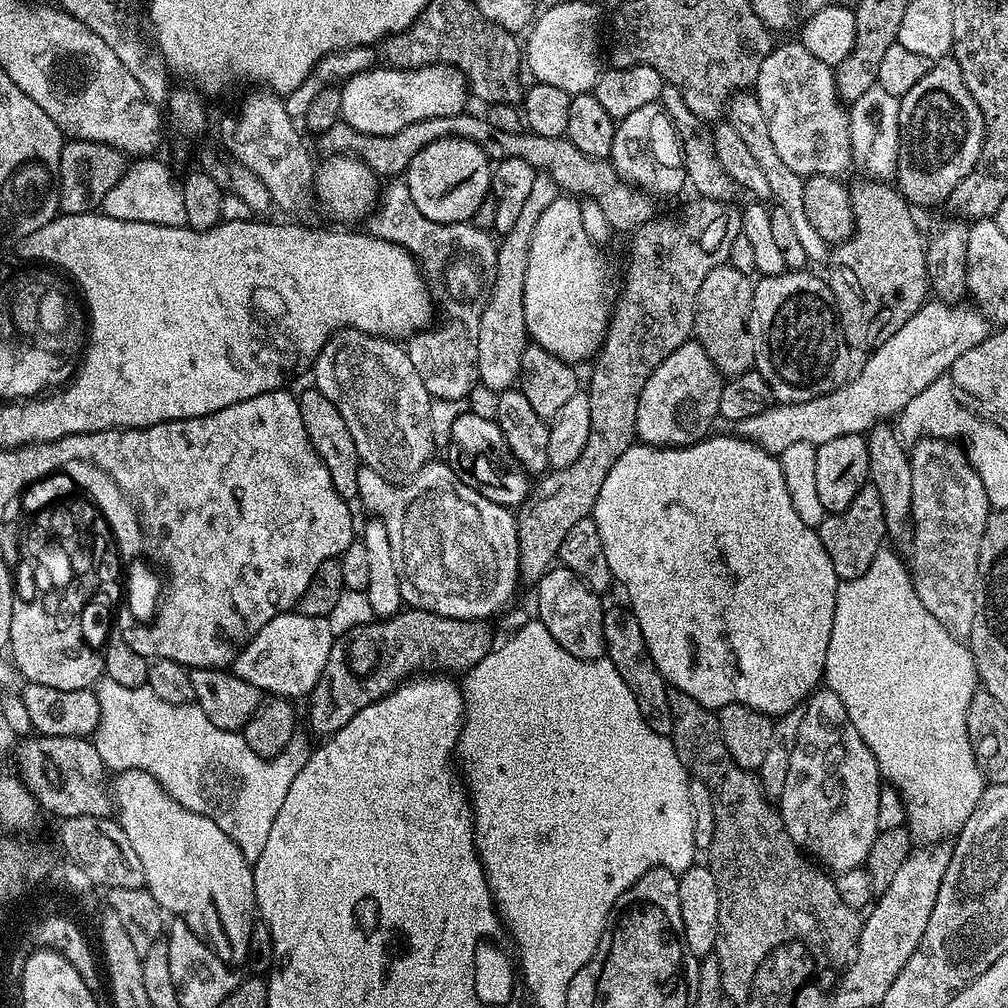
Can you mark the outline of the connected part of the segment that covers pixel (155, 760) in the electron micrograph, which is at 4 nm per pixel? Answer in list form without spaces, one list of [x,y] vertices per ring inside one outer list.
[[[107,678],[95,685],[98,698],[100,725],[94,733],[94,743],[98,750],[98,758],[102,758],[105,769],[117,772],[145,772],[171,794],[186,810],[194,810],[206,818],[210,818],[228,834],[232,841],[242,850],[249,862],[255,862],[258,854],[266,850],[266,838],[270,838],[270,829],[274,826],[274,818],[278,818],[278,810],[282,810],[282,802],[290,791],[290,782],[306,766],[313,754],[313,745],[308,745],[309,737],[297,734],[290,738],[286,750],[272,760],[263,760],[250,746],[246,746],[246,738],[240,732],[222,730],[206,718],[199,704],[171,704],[162,702],[154,690],[147,686],[135,688],[122,686]]]

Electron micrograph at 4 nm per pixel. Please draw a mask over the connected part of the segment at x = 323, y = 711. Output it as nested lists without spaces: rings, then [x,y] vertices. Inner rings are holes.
[[[408,608],[401,611],[395,616],[387,618],[376,618],[371,621],[373,624],[356,624],[353,628],[348,628],[344,633],[337,635],[330,646],[330,658],[326,658],[326,666],[322,666],[322,674],[318,678],[318,682],[313,686],[310,695],[307,697],[308,703],[308,724],[312,727],[311,735],[313,737],[327,738],[333,736],[338,730],[342,730],[342,726],[346,726],[346,722],[350,722],[350,718],[354,718],[354,714],[358,714],[358,710],[362,710],[366,706],[376,704],[383,696],[389,696],[395,688],[399,688],[405,680],[415,677],[417,674],[423,673],[425,670],[439,670],[444,674],[456,674],[452,672],[467,673],[468,669],[473,668],[480,659],[494,647],[494,639],[492,640],[491,623],[488,620],[455,620],[454,618],[446,618],[445,616],[435,616],[433,612],[426,610],[418,610],[417,608]]]

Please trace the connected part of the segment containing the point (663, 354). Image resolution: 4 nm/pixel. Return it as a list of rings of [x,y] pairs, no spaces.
[[[692,198],[681,210],[680,216],[673,220],[653,218],[631,233],[632,253],[629,254],[628,265],[624,268],[624,285],[618,288],[616,304],[614,300],[611,305],[604,341],[594,357],[596,365],[593,366],[592,377],[586,385],[590,398],[590,435],[586,438],[586,447],[582,454],[578,454],[577,460],[570,462],[570,466],[543,473],[537,479],[540,481],[531,485],[527,499],[519,505],[515,513],[520,543],[520,579],[525,585],[535,585],[553,567],[554,561],[560,555],[562,538],[566,538],[574,522],[582,522],[591,517],[592,511],[596,509],[598,494],[602,491],[602,482],[606,482],[606,474],[610,474],[614,462],[618,462],[618,458],[622,458],[622,454],[626,454],[626,450],[636,440],[638,398],[642,394],[642,386],[646,386],[646,378],[650,378],[656,367],[666,358],[670,358],[670,354],[674,354],[678,346],[689,343],[698,290],[710,270],[728,263],[730,246],[734,246],[734,238],[742,235],[742,212],[734,205],[735,203],[723,200]]]

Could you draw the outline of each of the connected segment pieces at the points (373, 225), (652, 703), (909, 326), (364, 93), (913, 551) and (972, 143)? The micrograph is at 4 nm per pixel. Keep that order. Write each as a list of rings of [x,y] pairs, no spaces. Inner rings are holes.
[[[407,183],[389,184],[392,185],[385,192],[383,189],[379,193],[378,203],[367,217],[367,235],[402,246],[415,258],[439,315],[440,312],[444,315],[440,324],[438,320],[423,332],[408,337],[406,347],[410,363],[414,365],[414,370],[418,370],[418,378],[422,378],[433,398],[463,401],[479,381],[479,322],[482,321],[495,280],[497,241],[492,241],[472,222],[430,222],[430,218],[426,218],[426,214],[414,206]]]
[[[627,606],[621,608],[605,607],[604,621],[602,622],[604,635],[604,650],[606,658],[614,662],[618,674],[622,674],[622,682],[630,686],[630,694],[638,702],[638,714],[654,734],[671,737],[672,715],[668,705],[668,689],[664,676],[654,666],[654,658],[646,650],[646,638],[642,638],[642,626],[638,626],[638,618],[634,618],[632,609]]]
[[[929,299],[914,314],[914,318],[908,319],[891,338],[886,338],[882,346],[872,349],[865,359],[869,360],[860,368],[860,376],[853,375],[841,388],[835,388],[832,392],[822,394],[818,398],[810,398],[806,402],[773,403],[772,407],[762,410],[762,414],[754,414],[754,418],[735,421],[735,435],[757,444],[759,448],[765,448],[767,452],[779,454],[793,442],[810,442],[819,446],[830,442],[830,438],[838,438],[842,434],[867,433],[876,423],[887,421],[903,412],[910,398],[918,398],[918,394],[922,394],[922,390],[926,390],[930,382],[945,375],[952,369],[954,362],[958,362],[962,354],[966,354],[966,350],[974,350],[974,346],[978,346],[978,342],[982,342],[989,334],[990,321],[979,307],[968,302],[944,304],[941,300]]]
[[[427,64],[421,68],[373,66],[343,81],[340,120],[367,136],[398,134],[410,122],[426,118],[457,116],[465,111],[470,85],[456,68],[448,64]]]
[[[929,434],[913,444],[916,445],[910,448],[912,542],[907,549],[906,567],[918,598],[922,598],[922,606],[926,606],[926,610],[930,610],[930,614],[934,614],[934,618],[946,626],[951,636],[966,638],[970,634],[970,626],[974,626],[978,550],[982,546],[982,534],[990,515],[990,501],[982,486],[982,478],[959,443]]]
[[[951,54],[935,61],[928,72],[911,90],[906,90],[900,99],[900,153],[896,163],[895,187],[909,205],[941,204],[948,195],[974,170],[984,145],[984,119],[982,110],[978,110],[978,102],[970,98],[970,90],[966,90],[966,82],[962,82],[962,70]]]

